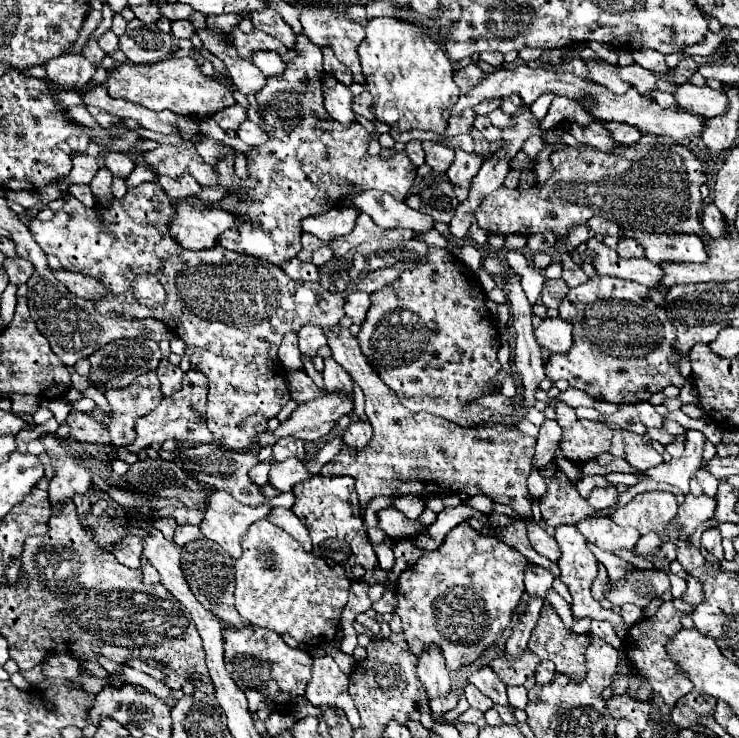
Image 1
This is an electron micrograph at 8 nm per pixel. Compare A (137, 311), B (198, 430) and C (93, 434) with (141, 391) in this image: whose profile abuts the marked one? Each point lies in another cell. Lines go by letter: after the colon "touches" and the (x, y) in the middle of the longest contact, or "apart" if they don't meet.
A: apart
B: touches (142, 417)
C: touches (108, 432)

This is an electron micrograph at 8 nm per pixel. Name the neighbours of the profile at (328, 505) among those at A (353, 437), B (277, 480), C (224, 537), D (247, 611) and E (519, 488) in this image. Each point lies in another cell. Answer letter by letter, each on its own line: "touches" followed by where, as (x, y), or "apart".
A: apart
B: touches (301, 481)
C: touches (294, 498)
D: touches (332, 565)
E: touches (354, 488)

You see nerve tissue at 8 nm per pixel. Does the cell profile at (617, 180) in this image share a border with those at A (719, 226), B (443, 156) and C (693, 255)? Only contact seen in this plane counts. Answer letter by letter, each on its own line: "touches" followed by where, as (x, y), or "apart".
A: touches (701, 220)
B: apart
C: touches (662, 233)

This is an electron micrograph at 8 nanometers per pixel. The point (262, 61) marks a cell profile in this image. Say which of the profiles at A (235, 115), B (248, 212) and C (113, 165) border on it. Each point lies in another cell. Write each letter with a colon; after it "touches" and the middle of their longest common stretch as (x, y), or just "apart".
A: apart
B: touches (279, 74)
C: apart

